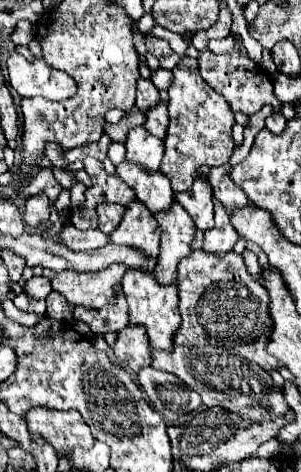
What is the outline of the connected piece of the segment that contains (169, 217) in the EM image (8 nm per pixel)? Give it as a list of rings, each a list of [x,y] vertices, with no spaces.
[[[174,202],[168,212],[156,214],[156,222],[162,228],[160,234],[160,254],[152,276],[158,284],[168,286],[178,280],[178,262],[192,252],[192,242],[196,238],[196,228],[190,216]]]

